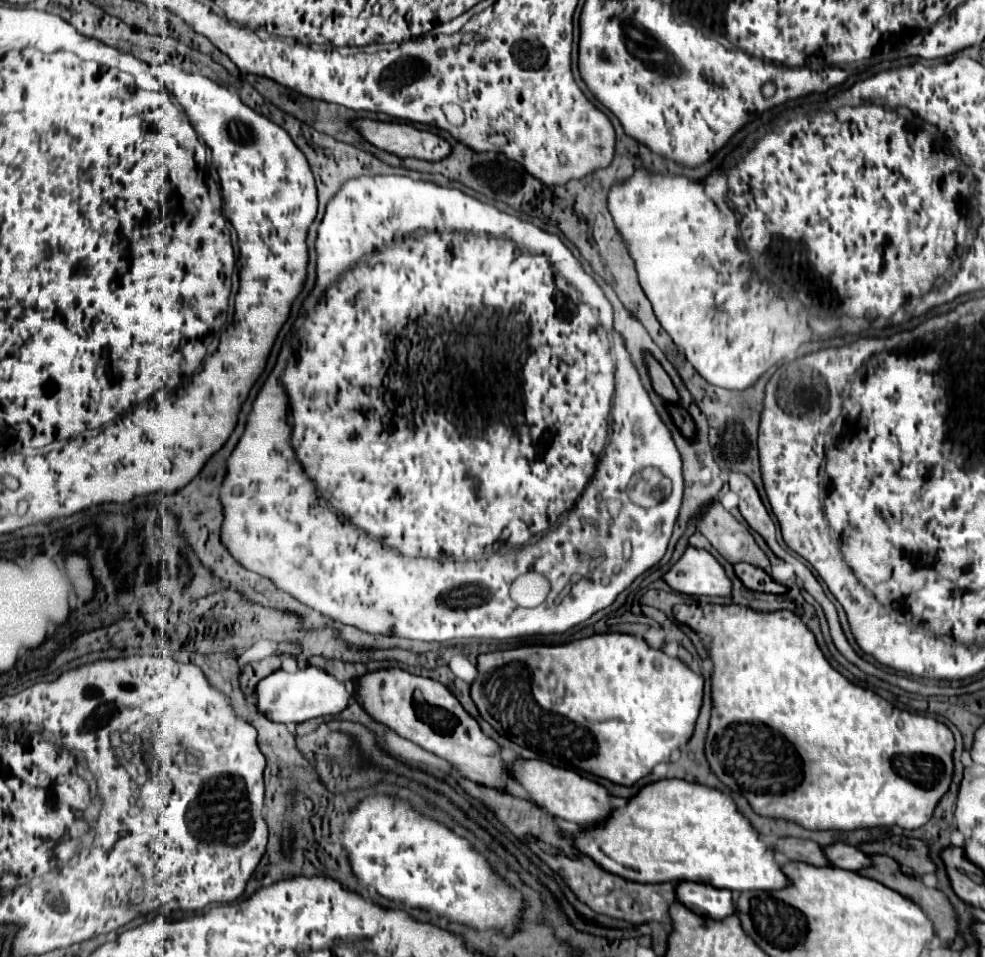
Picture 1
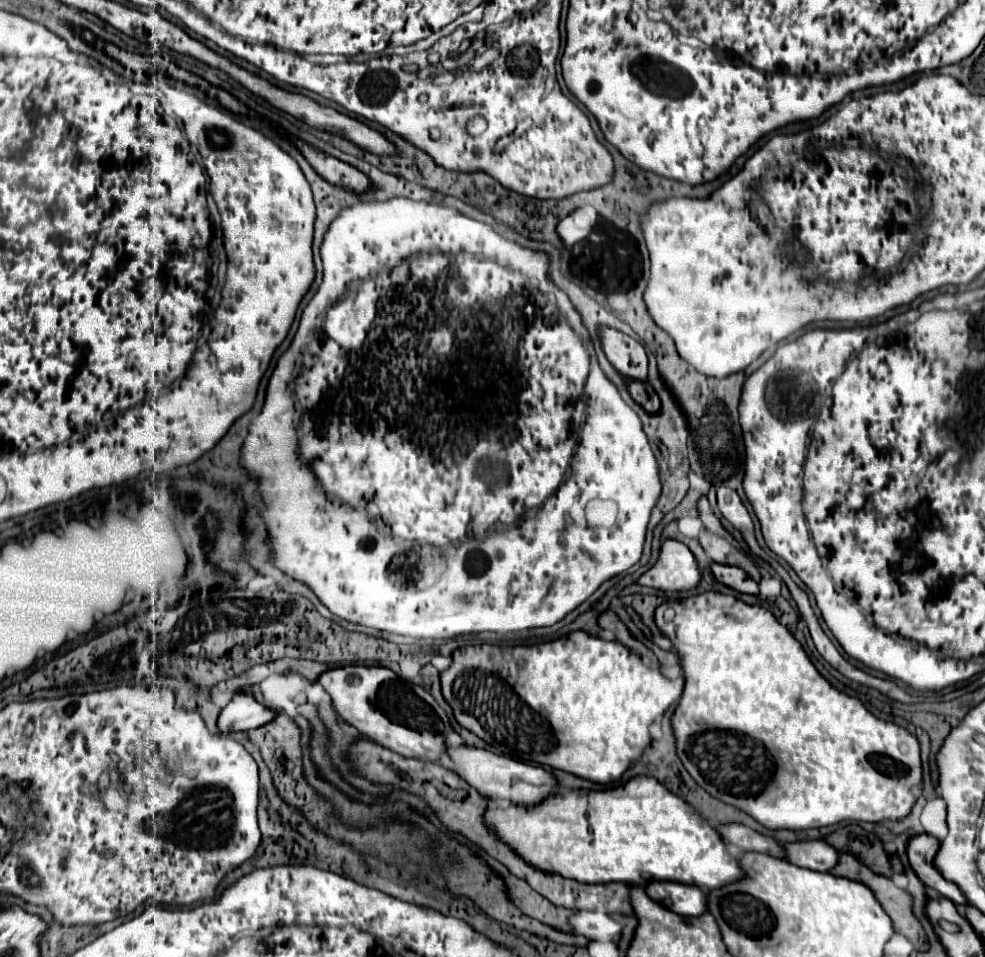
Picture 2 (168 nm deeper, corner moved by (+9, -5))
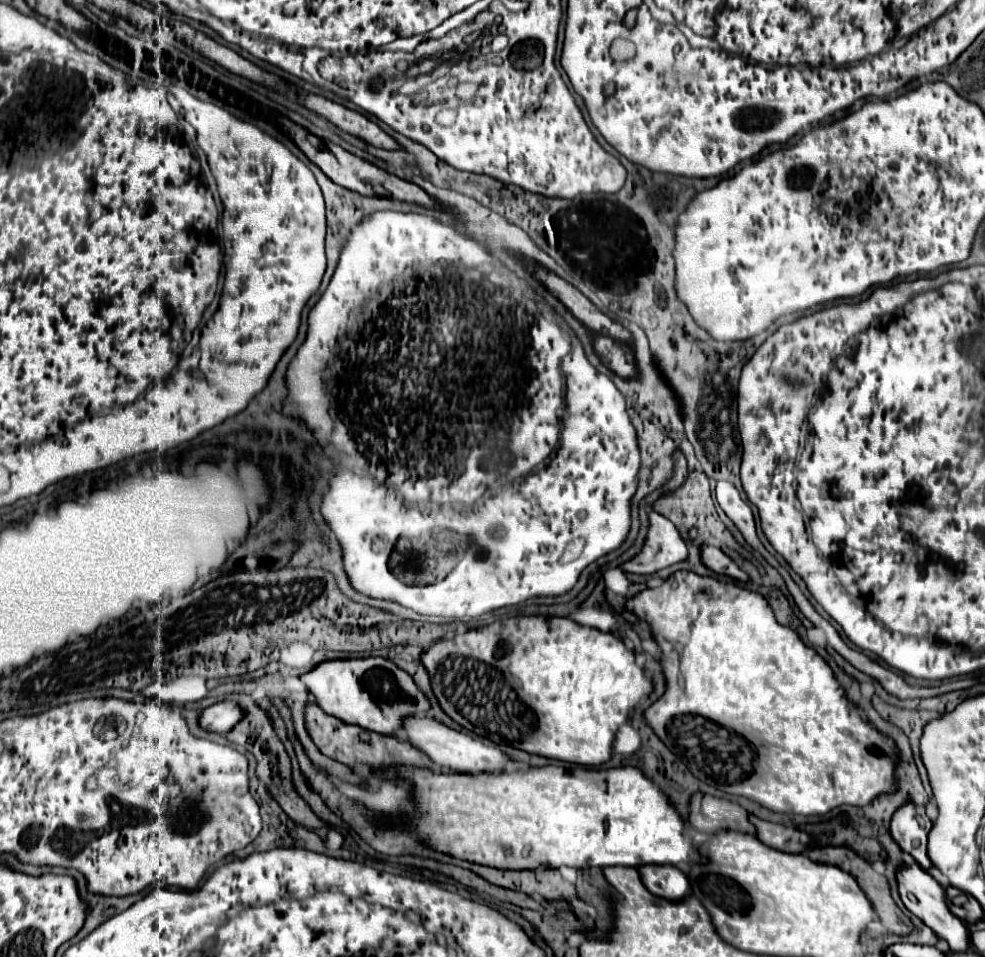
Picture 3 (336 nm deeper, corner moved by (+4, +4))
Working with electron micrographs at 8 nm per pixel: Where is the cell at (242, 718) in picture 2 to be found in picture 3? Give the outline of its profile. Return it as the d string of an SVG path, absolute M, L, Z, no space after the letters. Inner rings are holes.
M222 701L200 713L200 727L210 733L228 733L240 721L240 715L242 711L232 701Z

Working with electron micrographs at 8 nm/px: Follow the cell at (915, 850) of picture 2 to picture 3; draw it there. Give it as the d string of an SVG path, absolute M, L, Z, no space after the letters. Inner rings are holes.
M904 803L902 807L898 807L890 825L892 839L900 845L902 851L910 853L916 859L916 863L924 869L932 867L926 855L926 841L930 827L932 821L928 819L924 805L916 805L916 803Z

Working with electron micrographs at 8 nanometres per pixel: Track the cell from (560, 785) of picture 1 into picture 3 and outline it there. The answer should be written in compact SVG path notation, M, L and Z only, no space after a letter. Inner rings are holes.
M406 717L402 721L402 727L408 735L408 741L420 751L424 751L440 769L452 771L452 773L480 773L480 771L502 771L504 763L510 761L508 755L504 755L495 743L484 737L471 735L463 731L454 731L430 717Z

